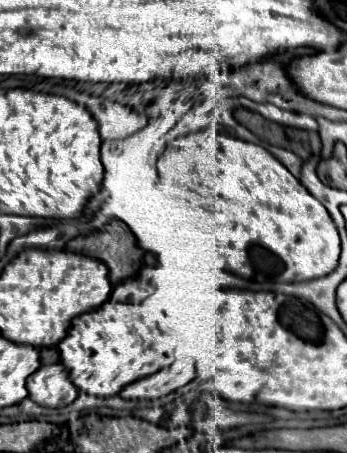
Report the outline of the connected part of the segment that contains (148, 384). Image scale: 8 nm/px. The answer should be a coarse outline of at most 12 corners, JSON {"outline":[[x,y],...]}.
{"outline":[[174,362],[122,388],[126,400],[162,398],[194,378],[194,362]]}

